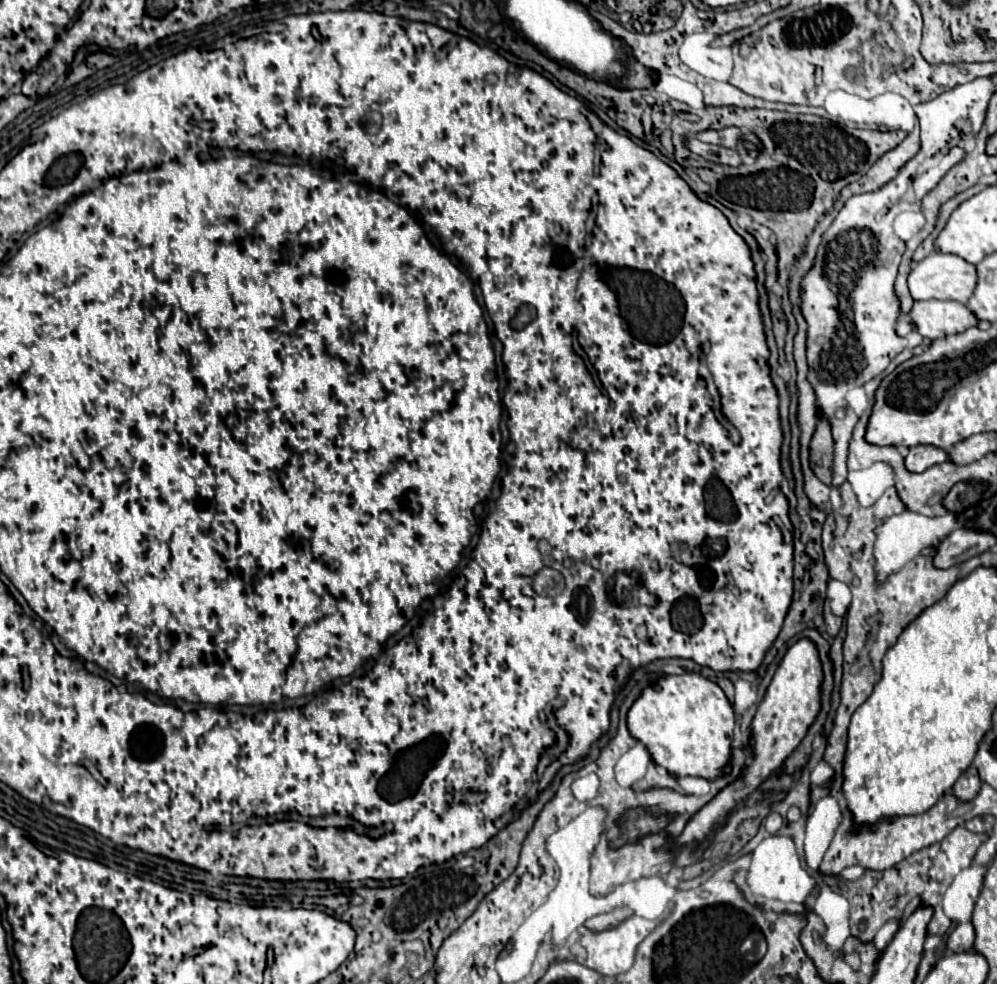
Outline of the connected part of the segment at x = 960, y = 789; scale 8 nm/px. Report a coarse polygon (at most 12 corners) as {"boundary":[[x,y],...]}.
{"boundary":[[975,765],[961,773],[953,791],[959,799],[971,801],[981,789]]}

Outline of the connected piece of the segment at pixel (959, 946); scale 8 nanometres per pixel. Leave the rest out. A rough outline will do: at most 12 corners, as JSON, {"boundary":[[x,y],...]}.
{"boundary":[[959,923],[947,939],[949,951],[971,951],[973,923]]}

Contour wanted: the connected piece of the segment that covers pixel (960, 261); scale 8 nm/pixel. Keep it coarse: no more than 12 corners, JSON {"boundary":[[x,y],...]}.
{"boundary":[[931,253],[909,275],[913,299],[967,303],[977,267]]}

